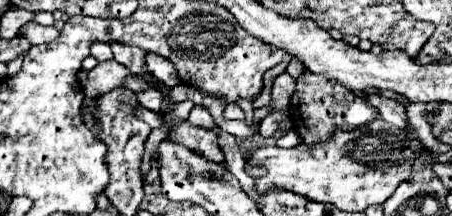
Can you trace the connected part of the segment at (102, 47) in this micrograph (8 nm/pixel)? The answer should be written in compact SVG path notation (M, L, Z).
M93 43L90 47L90 53L98 62L104 62L113 59L113 53L109 44L107 43Z

